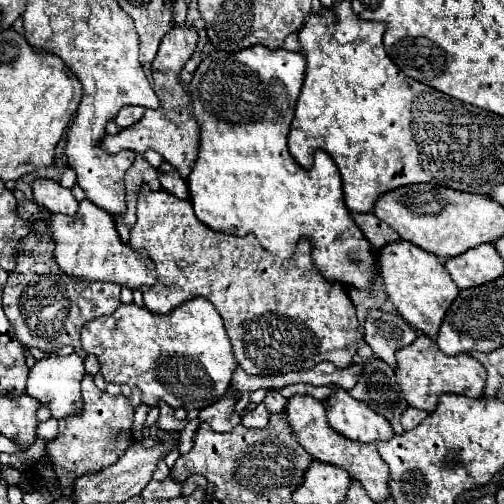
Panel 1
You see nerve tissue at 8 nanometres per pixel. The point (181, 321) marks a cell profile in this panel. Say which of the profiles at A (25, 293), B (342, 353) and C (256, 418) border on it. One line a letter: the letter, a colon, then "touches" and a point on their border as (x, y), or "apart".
A: touches (90, 320)
B: touches (216, 311)
C: apart

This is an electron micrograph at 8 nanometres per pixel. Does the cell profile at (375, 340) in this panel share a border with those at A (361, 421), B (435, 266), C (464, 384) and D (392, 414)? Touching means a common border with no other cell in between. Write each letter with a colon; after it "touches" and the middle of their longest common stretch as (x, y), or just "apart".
A: apart
B: touches (408, 323)
C: touches (403, 348)
D: touches (385, 362)

